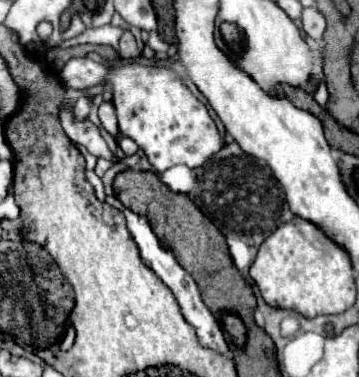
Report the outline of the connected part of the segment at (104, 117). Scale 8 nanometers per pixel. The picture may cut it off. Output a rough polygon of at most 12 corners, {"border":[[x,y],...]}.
{"border":[[101,103],[101,125],[113,135],[119,135],[113,103]]}

